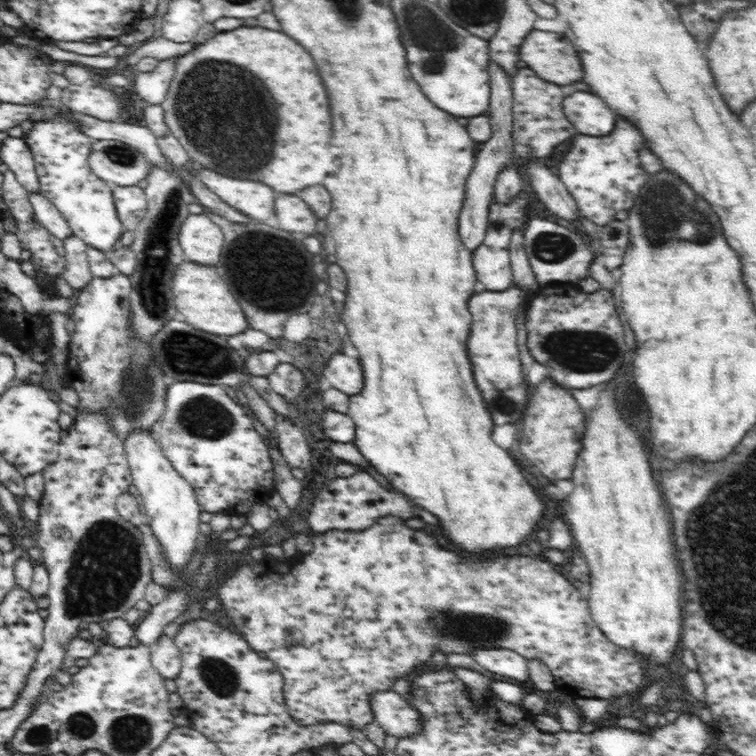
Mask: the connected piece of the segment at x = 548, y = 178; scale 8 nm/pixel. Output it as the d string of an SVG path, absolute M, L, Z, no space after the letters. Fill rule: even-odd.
M532 158L525 166L530 176L532 190L537 192L540 202L548 208L548 212L553 214L554 218L578 222L581 213L576 201L561 183L559 176L550 172L550 167L544 164L544 159Z

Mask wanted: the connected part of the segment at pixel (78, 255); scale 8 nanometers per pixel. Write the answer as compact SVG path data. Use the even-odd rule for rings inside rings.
M72 234L64 238L63 247L65 248L65 267L61 276L77 293L94 277L87 259L89 246L82 242L80 237Z

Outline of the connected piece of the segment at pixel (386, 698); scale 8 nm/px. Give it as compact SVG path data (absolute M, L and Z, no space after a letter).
M376 691L369 703L374 722L387 734L397 738L421 733L421 714L411 705L410 699L395 691Z

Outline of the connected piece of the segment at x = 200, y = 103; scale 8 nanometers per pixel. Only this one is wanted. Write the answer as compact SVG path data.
M242 26L194 45L190 52L176 57L176 72L161 105L168 128L191 160L218 174L264 182L278 192L296 192L308 184L324 182L324 178L336 170L336 166L332 166L332 150L328 150L328 138L332 138L332 114L328 110L326 88L310 54L284 32Z

